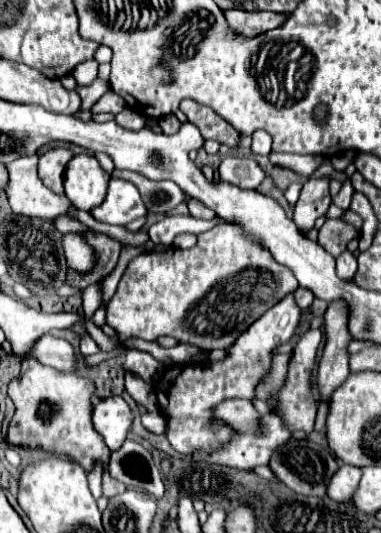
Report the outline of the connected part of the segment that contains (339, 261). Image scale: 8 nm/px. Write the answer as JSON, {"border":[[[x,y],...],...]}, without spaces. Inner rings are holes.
{"border":[[[348,249],[336,257],[336,273],[338,273],[340,279],[352,279],[356,269],[358,269],[356,257]]]}

